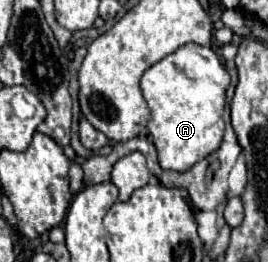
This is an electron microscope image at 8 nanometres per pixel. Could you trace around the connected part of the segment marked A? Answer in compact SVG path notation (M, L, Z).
M185 44L173 54L145 70L141 90L151 108L147 130L159 154L159 162L167 170L185 172L205 156L219 150L223 140L223 110L229 74L219 56L209 46Z

